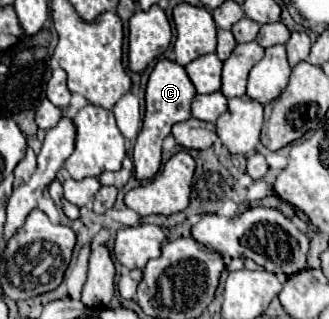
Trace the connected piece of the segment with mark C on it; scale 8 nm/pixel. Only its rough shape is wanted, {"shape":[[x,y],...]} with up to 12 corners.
{"shape":[[159,59],[145,91],[133,147],[137,179],[161,167],[161,143],[191,117],[195,87],[175,61]]}

